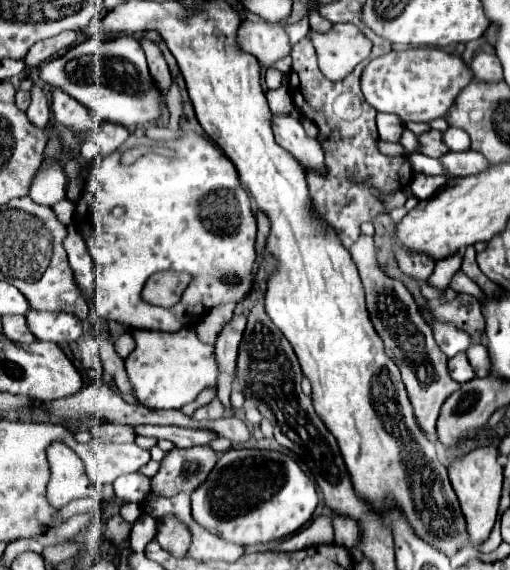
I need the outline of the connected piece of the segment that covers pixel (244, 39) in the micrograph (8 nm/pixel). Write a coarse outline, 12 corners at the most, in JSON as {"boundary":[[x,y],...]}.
{"boundary":[[244,20],[242,50],[270,68],[290,54],[284,26]]}

